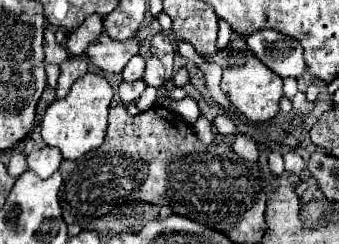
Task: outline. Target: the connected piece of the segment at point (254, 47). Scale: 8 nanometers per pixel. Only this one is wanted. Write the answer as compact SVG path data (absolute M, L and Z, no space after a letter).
M259 30L245 40L251 52L281 78L301 78L305 74L307 64L299 40L293 40L277 30Z

